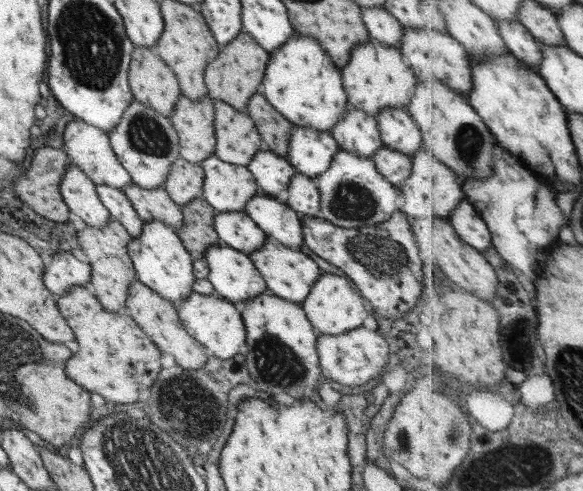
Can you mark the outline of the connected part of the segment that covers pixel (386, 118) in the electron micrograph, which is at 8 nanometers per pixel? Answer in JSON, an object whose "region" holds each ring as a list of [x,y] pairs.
{"region":[[[386,108],[374,116],[383,144],[412,157],[421,148],[421,136],[416,123],[404,108]]]}

